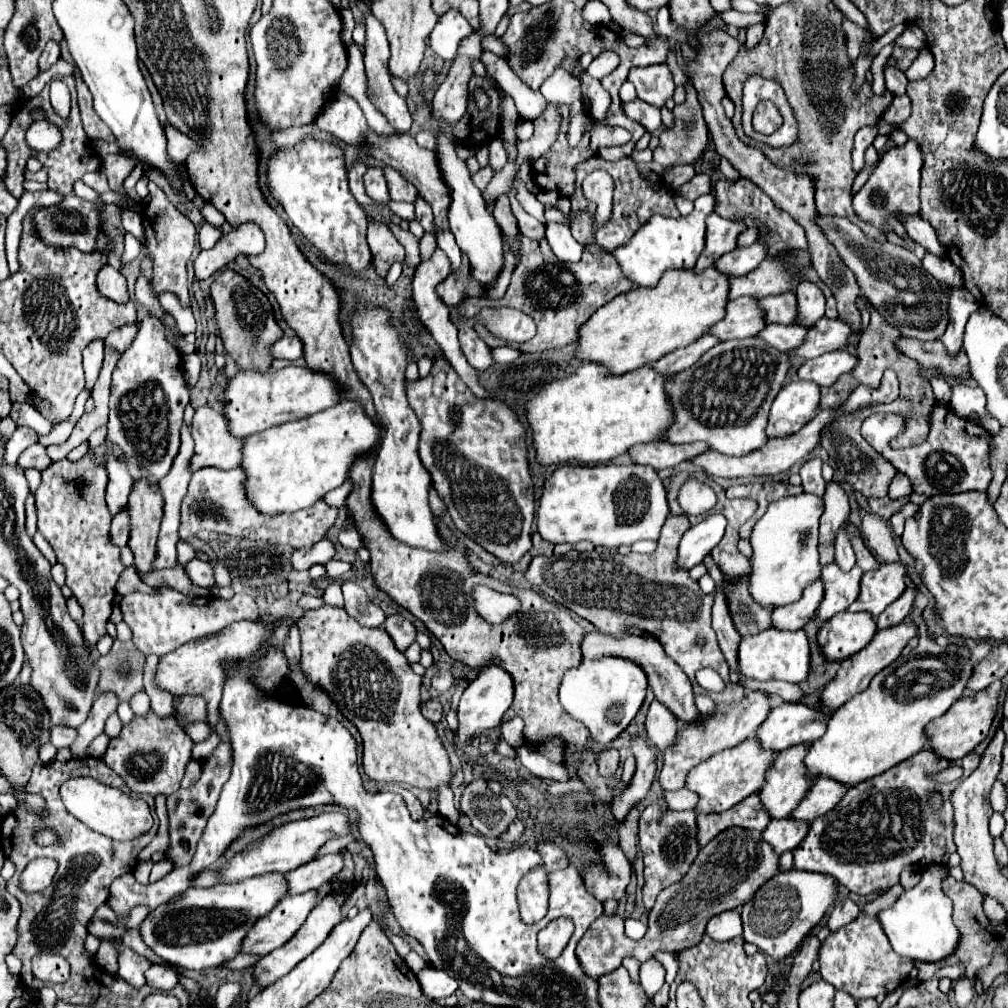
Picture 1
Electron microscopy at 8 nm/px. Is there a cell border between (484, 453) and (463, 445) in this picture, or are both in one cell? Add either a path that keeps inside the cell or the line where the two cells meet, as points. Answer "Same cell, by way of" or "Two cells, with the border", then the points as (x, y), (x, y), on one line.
Same cell, by way of (473, 450)

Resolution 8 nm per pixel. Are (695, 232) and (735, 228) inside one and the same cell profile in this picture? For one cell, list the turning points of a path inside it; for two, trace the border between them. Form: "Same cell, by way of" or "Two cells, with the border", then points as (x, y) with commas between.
Two cells, with the border (694, 270), (698, 258), (701, 256), (701, 253), (703, 252), (705, 246), (706, 218), (712, 212), (714, 212)

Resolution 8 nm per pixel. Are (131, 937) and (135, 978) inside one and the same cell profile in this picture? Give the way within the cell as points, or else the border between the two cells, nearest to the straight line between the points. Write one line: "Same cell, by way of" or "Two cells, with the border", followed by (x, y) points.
Two cells, with the border (119, 941), (130, 947), (135, 953), (148, 959), (152, 964)

